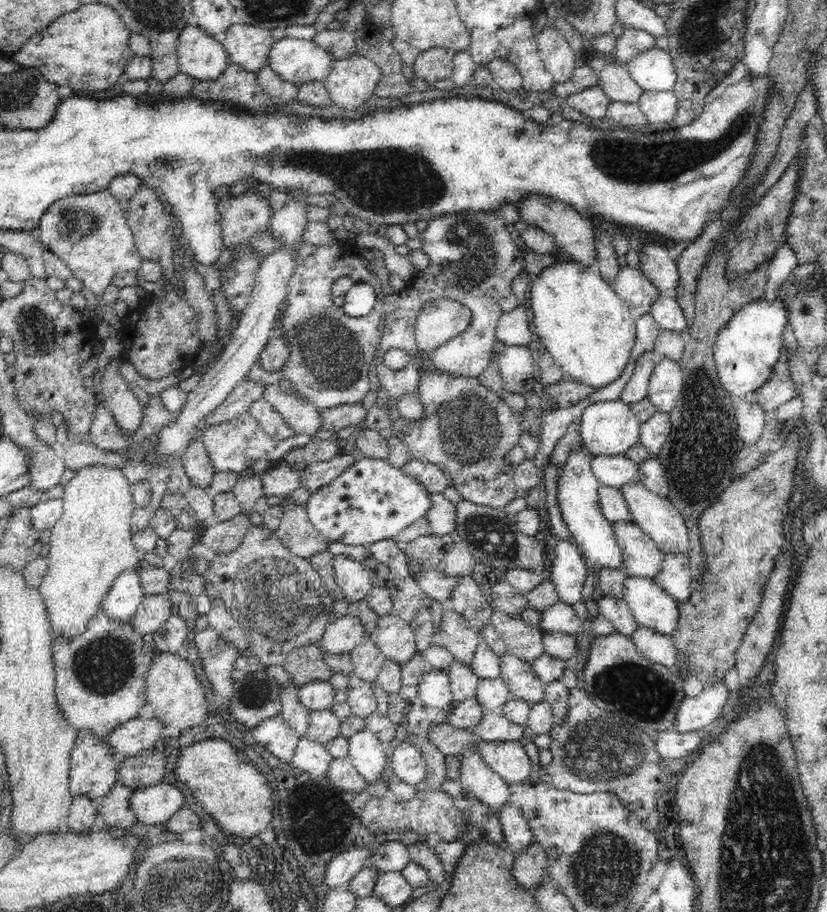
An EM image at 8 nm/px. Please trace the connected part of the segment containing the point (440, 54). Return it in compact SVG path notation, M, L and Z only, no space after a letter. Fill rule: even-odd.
M444 48L422 51L413 65L415 76L429 84L450 78L453 74L455 53Z

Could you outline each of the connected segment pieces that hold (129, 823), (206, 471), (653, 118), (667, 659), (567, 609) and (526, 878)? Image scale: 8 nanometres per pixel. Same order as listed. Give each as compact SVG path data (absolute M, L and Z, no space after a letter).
M117 783L107 796L96 801L97 814L104 820L104 829L122 828L126 831L137 823L129 805L132 794L134 790Z
M194 438L191 446L185 450L180 458L180 465L185 470L192 486L208 488L215 470L211 458L207 455L206 447L198 438Z
M644 91L638 100L640 110L651 124L670 122L676 116L676 98L672 91Z
M639 626L629 637L650 662L662 664L669 669L676 662L677 650L670 635Z
M560 600L540 611L539 628L544 632L576 635L583 621L576 615L571 604Z
M535 840L532 841L524 852L515 857L513 874L522 887L534 894L535 886L548 879L544 847Z

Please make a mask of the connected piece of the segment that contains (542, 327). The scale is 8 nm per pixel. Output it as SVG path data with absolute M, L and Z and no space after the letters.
M572 261L548 266L538 278L532 280L529 294L530 310L534 314L532 330L567 378L595 389L614 384L620 378L636 340L636 321L630 313L630 306L621 300L613 286L606 283L594 268L585 268Z

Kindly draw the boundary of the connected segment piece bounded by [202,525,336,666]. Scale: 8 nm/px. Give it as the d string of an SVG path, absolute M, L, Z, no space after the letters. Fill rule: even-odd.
M251 525L242 542L232 552L214 554L209 560L209 568L202 575L206 582L214 586L215 598L224 603L248 631L248 648L239 652L239 656L255 656L265 666L280 666L293 648L316 644L323 637L326 623L336 616L332 607L333 599L329 597L317 569L308 559L290 552L286 545L276 538L274 531L261 526Z

